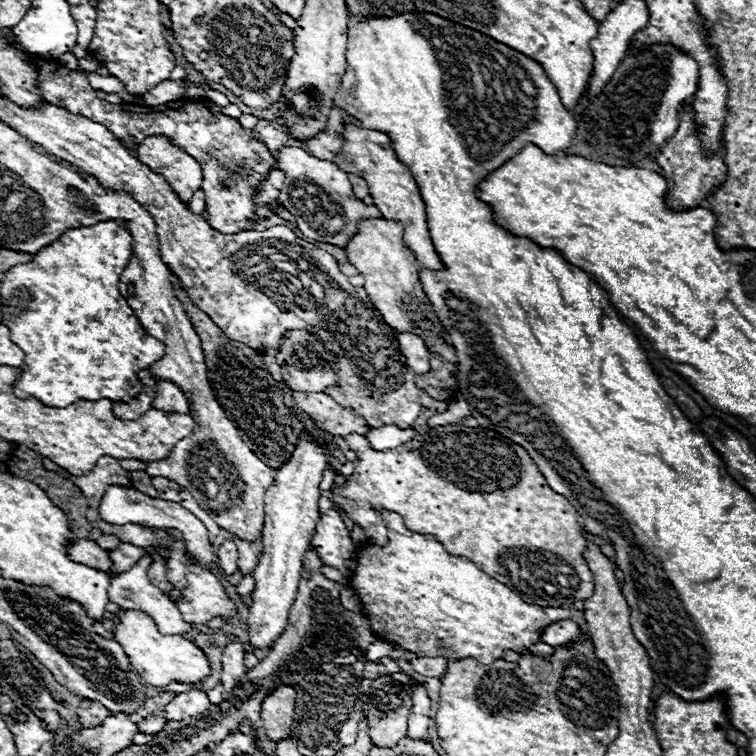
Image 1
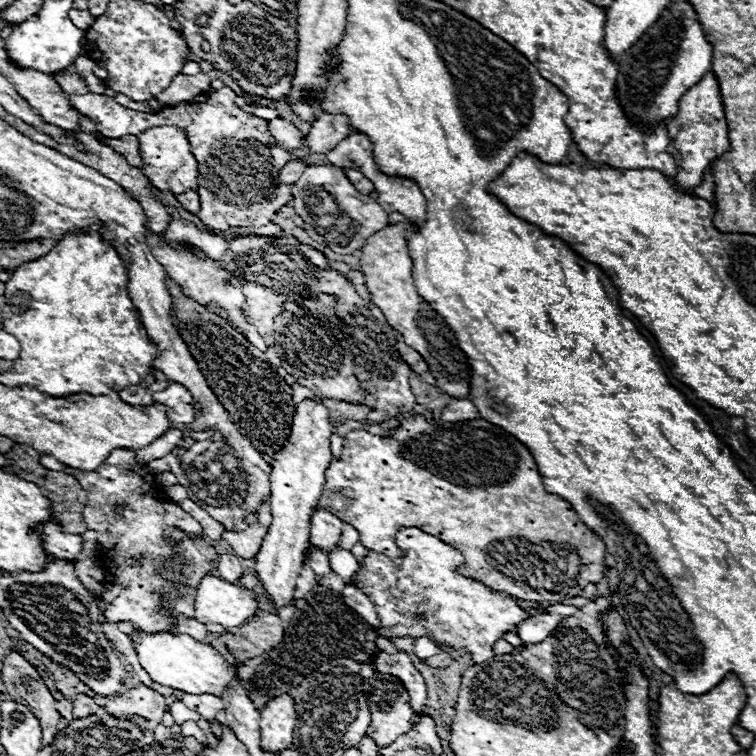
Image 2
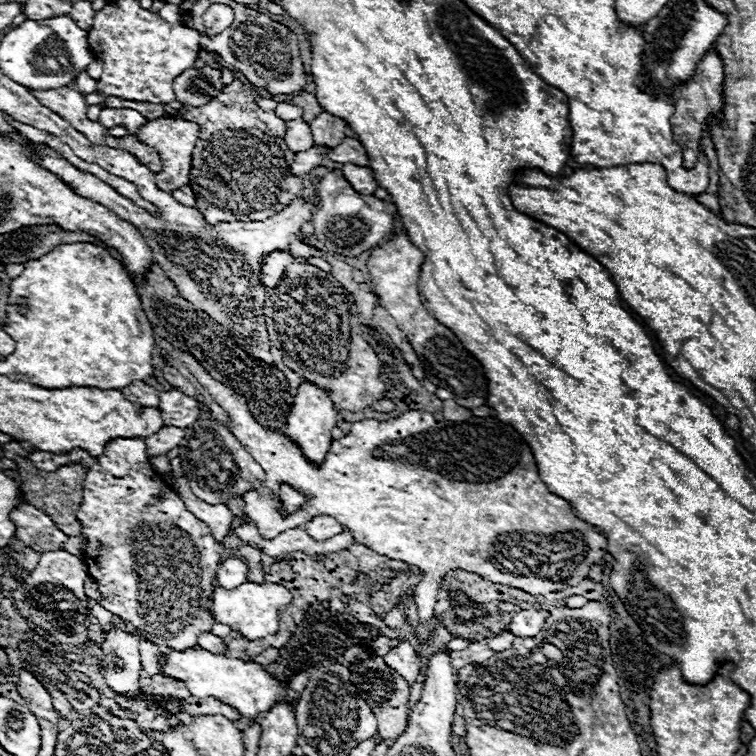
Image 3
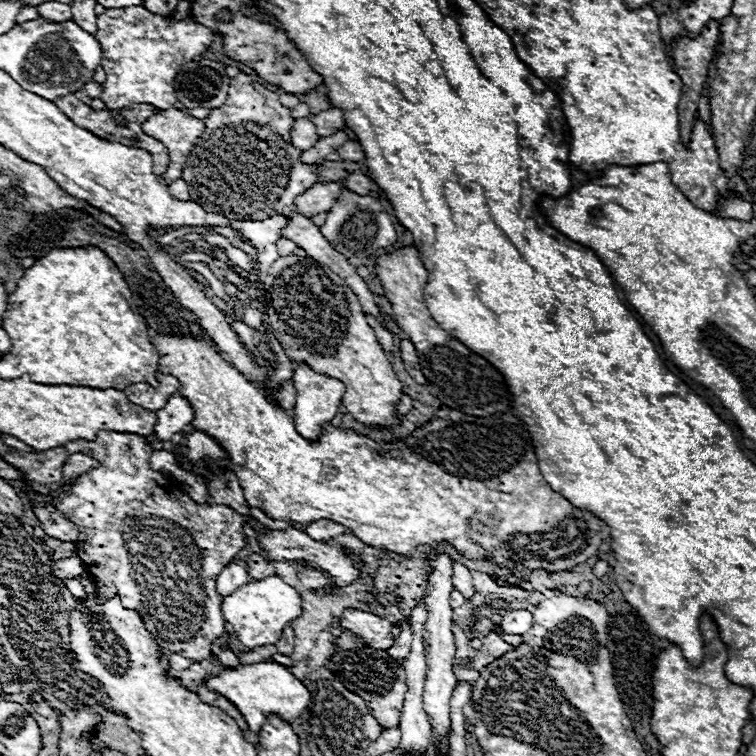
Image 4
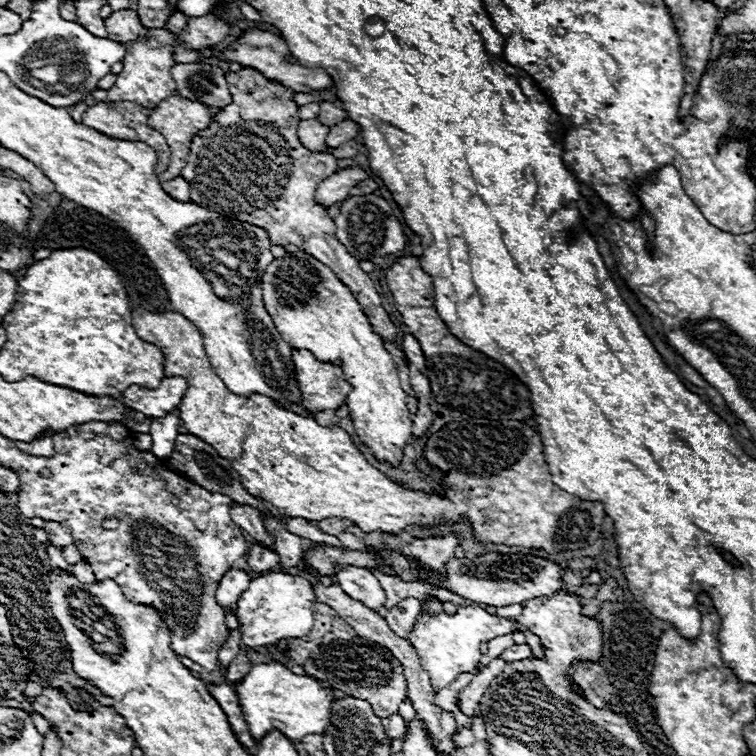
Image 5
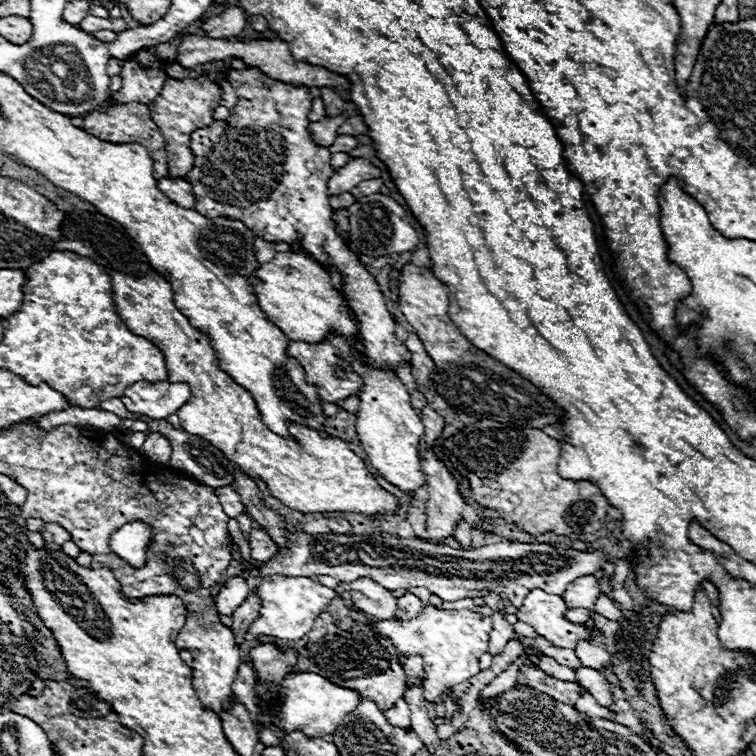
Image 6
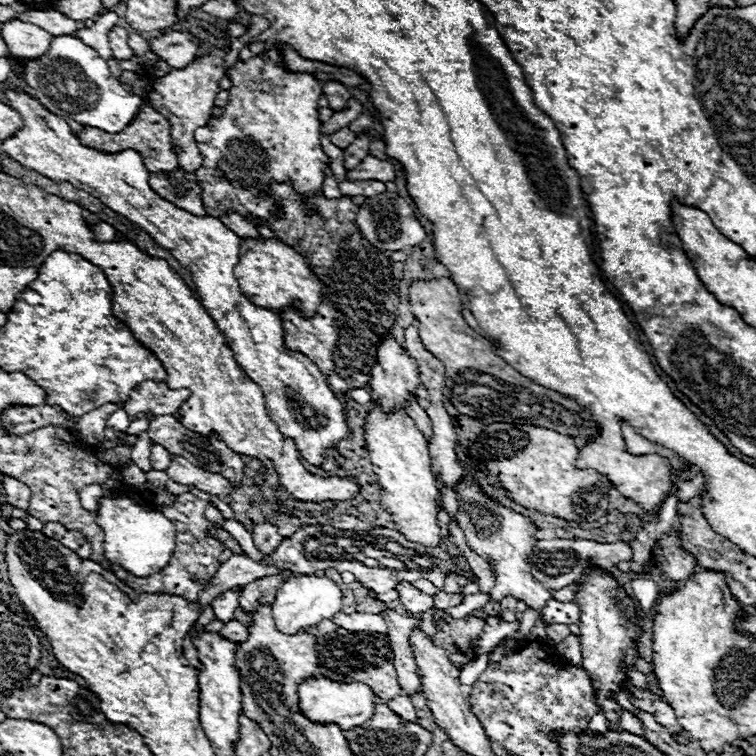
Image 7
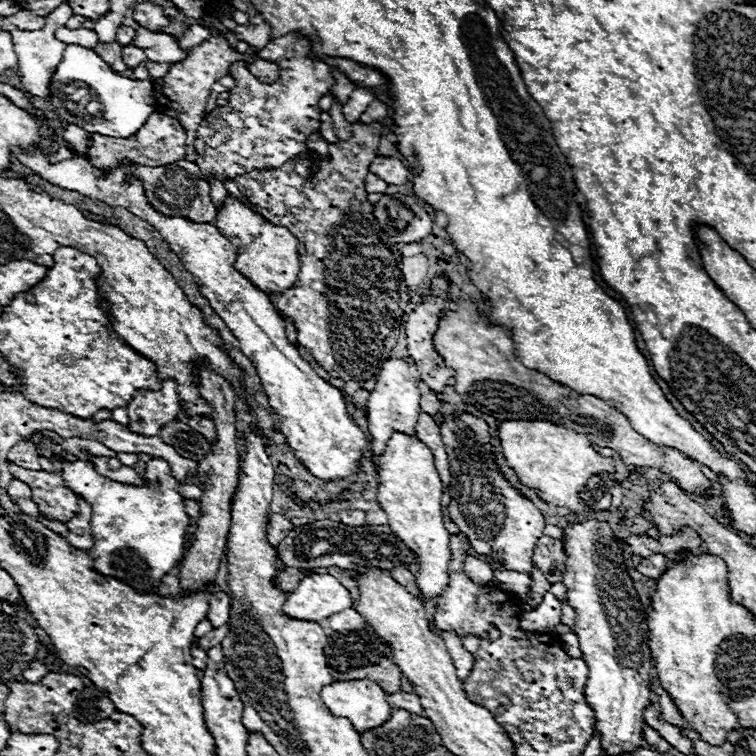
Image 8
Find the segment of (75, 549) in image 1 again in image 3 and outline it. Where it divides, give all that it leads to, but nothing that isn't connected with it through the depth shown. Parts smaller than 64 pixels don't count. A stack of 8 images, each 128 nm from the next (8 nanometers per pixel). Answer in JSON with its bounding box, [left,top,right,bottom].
[12,504,68,554]

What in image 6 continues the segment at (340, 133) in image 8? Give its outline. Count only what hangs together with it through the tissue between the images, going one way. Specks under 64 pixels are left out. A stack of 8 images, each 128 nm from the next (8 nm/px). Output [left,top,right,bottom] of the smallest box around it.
[328,136,358,154]

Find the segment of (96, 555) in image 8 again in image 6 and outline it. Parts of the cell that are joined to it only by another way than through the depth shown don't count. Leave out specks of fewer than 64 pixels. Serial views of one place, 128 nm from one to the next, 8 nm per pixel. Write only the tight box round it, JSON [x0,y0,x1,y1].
[110,432,172,566]

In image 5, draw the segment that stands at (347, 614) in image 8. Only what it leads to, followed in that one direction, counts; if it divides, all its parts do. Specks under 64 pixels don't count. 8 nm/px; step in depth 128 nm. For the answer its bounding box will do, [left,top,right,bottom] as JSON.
[408,606,520,688]

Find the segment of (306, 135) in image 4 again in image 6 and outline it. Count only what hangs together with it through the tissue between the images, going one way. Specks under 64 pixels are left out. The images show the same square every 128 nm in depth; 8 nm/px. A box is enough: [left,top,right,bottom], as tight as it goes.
[310,114,348,148]

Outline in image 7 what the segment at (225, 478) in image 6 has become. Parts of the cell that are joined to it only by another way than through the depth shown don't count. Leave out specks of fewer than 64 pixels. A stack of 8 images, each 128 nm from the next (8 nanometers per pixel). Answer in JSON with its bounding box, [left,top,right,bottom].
[148,416,222,472]

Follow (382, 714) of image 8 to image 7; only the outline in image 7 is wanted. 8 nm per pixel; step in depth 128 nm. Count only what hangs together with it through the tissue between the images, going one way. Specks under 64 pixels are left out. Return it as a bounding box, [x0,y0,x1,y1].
[298,678,376,730]

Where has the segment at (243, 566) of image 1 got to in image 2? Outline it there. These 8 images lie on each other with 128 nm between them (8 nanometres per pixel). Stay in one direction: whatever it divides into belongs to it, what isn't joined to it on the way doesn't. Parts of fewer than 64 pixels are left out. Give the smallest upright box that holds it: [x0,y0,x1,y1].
[222,500,272,560]

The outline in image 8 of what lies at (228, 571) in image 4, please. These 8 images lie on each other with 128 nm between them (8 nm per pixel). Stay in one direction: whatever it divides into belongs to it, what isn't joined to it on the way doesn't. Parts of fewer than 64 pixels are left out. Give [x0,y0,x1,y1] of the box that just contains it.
[206,592,232,628]

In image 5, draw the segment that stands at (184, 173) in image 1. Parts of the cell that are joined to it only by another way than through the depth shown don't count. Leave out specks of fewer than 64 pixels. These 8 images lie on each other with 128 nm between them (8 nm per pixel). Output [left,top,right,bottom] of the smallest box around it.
[148,94,212,182]

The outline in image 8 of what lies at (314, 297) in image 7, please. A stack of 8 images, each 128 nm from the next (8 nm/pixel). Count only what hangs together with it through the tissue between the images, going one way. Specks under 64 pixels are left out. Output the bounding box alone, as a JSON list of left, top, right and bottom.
[216,196,300,294]

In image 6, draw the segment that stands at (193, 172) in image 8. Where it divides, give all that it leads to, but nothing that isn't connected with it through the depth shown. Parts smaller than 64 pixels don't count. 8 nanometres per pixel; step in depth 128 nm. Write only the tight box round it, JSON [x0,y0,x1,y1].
[158,178,194,208]

